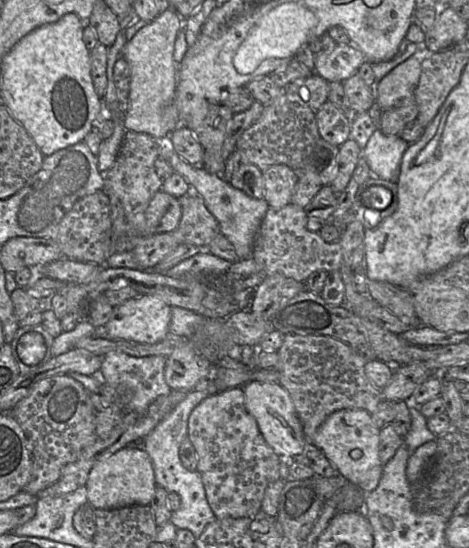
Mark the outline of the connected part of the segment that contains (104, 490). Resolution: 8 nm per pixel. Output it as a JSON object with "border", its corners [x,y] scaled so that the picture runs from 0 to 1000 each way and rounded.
{"border":[[[267,816],[209,843],[183,880],[188,918],[200,929],[249,929],[281,922],[318,922],[333,892],[322,838],[307,819]]]}

